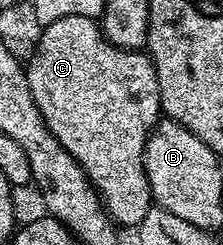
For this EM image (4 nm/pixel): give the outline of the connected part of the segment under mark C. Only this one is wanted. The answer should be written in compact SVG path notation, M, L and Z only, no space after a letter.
M62 16L62 20L54 20L50 25L43 27L41 39L38 40L37 47L34 48L33 56L26 62L26 73L28 75L28 83L30 84L30 92L34 96L34 104L38 104L38 112L44 117L50 132L60 141L62 148L74 160L78 160L78 164L86 172L88 181L92 183L92 187L100 195L100 200L104 203L104 209L108 211L112 221L120 228L124 228L124 226L139 227L140 221L146 216L146 212L150 212L154 205L150 184L148 183L148 173L144 167L144 149L148 143L148 138L152 134L152 130L162 118L158 76L151 58L148 57L147 53L139 50L124 50L120 46L110 44L110 40L104 36L101 23L95 18Z

